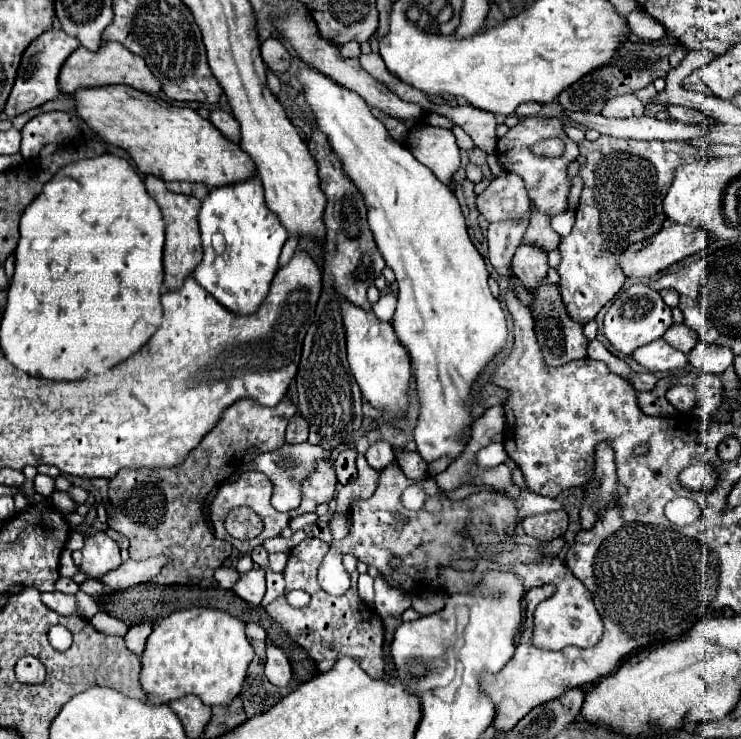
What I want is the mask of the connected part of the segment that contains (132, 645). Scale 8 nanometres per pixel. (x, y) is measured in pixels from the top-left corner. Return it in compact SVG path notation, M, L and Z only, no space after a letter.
M139 624L139 626L133 626L129 628L127 636L125 636L125 642L127 642L127 648L133 652L133 654L141 654L145 650L145 642L147 642L147 636L151 634L151 624Z

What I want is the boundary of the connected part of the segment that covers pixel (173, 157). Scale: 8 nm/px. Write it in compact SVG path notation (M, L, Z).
M101 86L101 88L87 88L75 92L77 102L77 114L109 144L115 144L129 152L133 158L137 170L141 174L157 176L165 182L179 180L179 182L203 182L209 188L221 188L237 182L245 182L253 176L257 176L257 170L253 168L253 160L245 156L245 150L241 150L239 144L225 138L209 120L201 118L193 108L179 108L171 106L165 100L137 92L129 86Z

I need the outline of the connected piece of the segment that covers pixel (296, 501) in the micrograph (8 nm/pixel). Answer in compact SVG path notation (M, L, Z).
M301 442L301 444L283 444L281 448L267 452L267 454L259 454L255 458L255 470L263 472L271 482L273 482L273 506L275 510L287 512L293 510L301 504L301 484L305 480L305 476L309 476L309 472L313 472L313 468L317 468L317 464L321 460L329 460L331 452L325 452L325 448L309 444L309 442Z

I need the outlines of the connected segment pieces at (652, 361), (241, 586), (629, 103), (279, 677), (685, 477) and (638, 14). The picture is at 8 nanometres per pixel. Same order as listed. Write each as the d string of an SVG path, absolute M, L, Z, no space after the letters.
M663 338L653 340L637 352L633 352L633 358L649 372L663 372L663 370L675 370L687 366L687 356L675 348L671 348Z
M253 568L245 574L241 574L239 582L233 586L233 592L253 606L261 604L261 600L265 596L265 572L261 568L257 568L257 570Z
M625 94L609 100L601 114L605 118L631 118L631 116L643 116L643 102L635 94Z
M269 644L267 646L267 662L265 662L265 676L275 686L289 686L291 682L291 664L281 648Z
M693 464L681 472L681 484L689 490L709 492L717 482L717 474L709 464Z
M635 8L629 16L629 26L633 30L635 36L639 36L641 40L661 40L667 36L665 26L661 26L657 20L649 18L649 14L643 8Z

